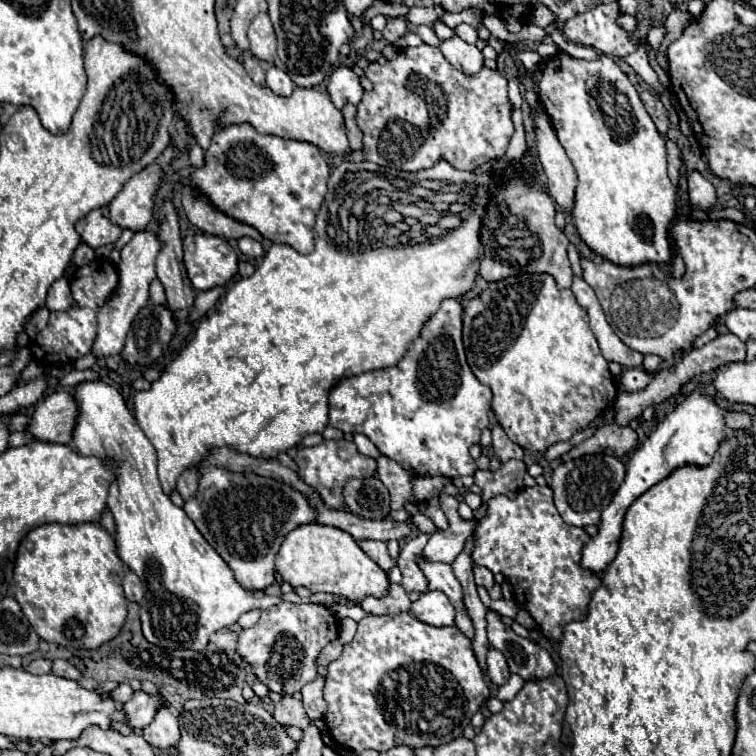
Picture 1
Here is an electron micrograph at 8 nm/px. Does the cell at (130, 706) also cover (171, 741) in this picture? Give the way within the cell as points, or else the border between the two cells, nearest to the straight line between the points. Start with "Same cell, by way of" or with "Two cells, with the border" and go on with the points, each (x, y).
Two cells, with the border (140, 732), (147, 725), (151, 724), (164, 701)

